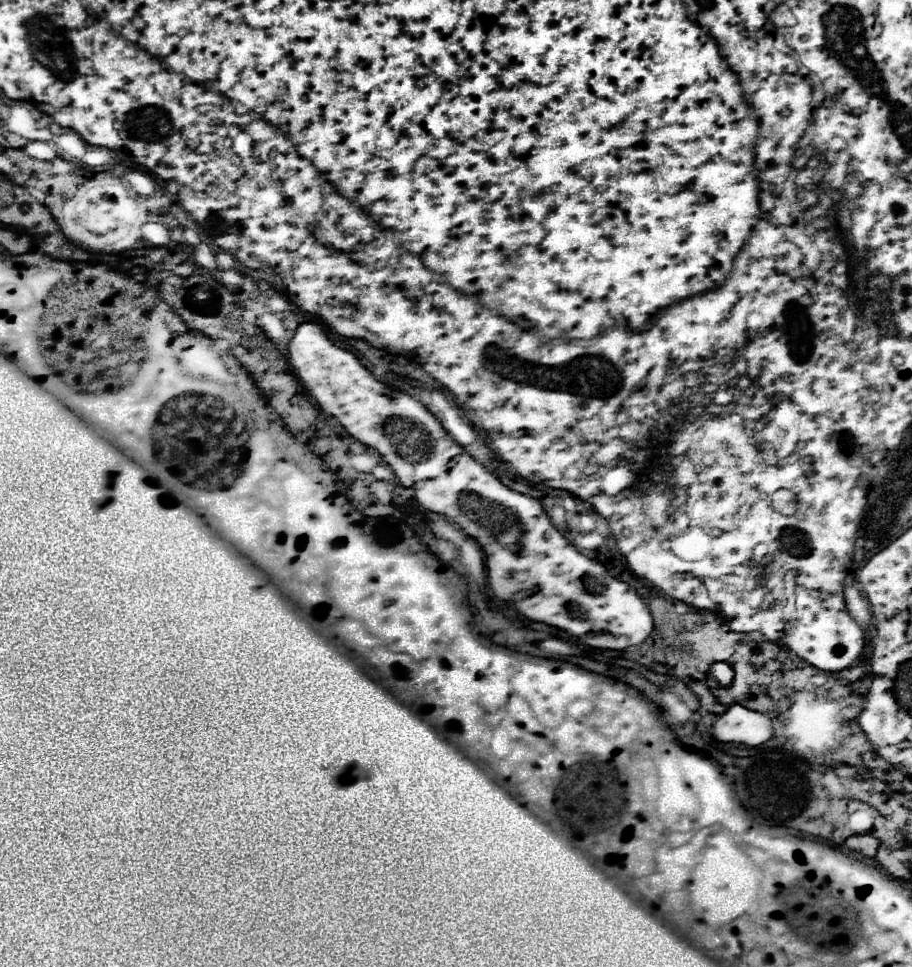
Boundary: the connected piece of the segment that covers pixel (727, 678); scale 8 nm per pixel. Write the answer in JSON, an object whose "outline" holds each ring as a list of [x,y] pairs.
{"outline":[[[716,661],[710,665],[710,675],[720,687],[730,687],[734,681],[734,667],[726,661]]]}

